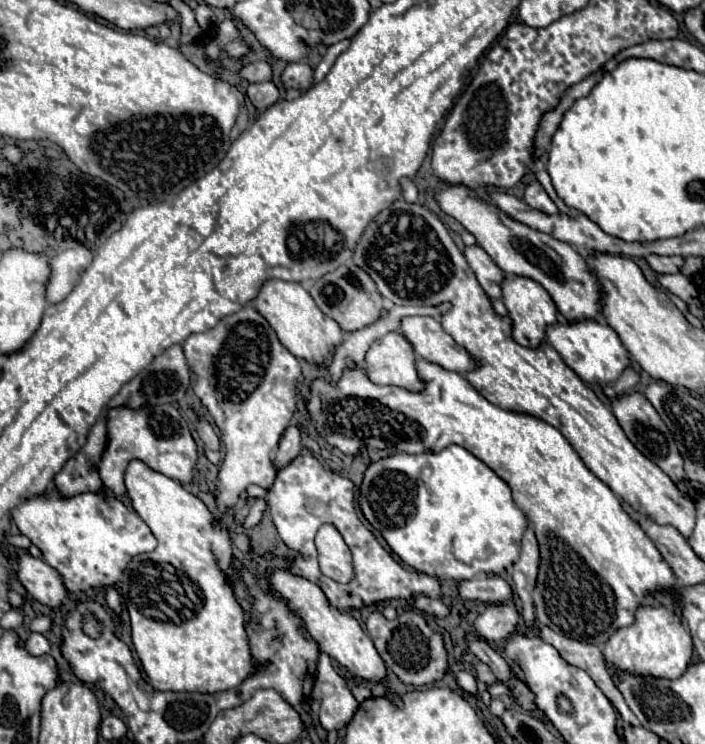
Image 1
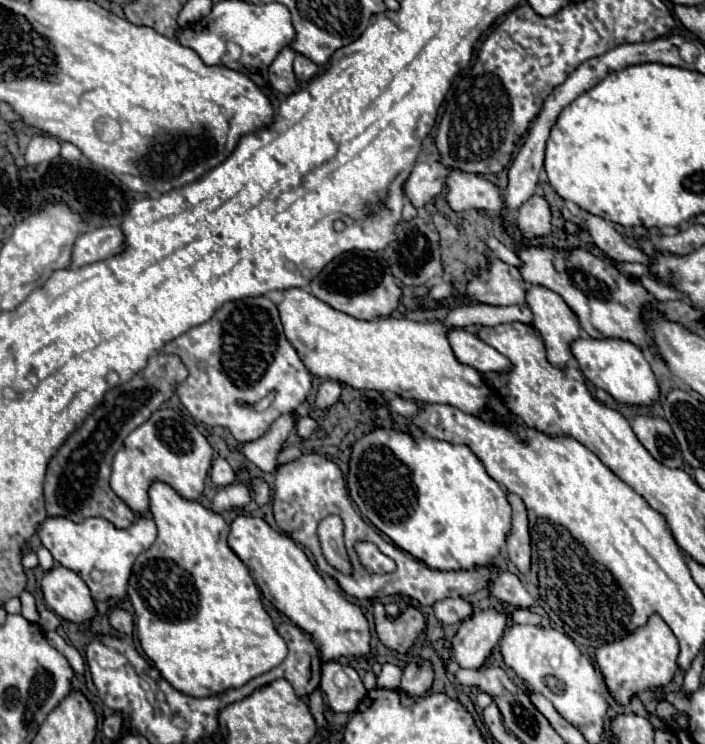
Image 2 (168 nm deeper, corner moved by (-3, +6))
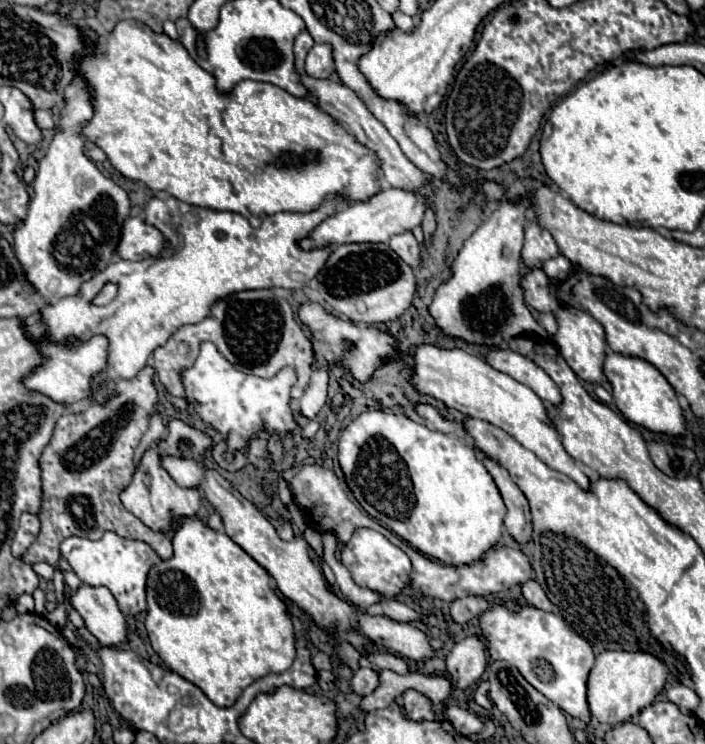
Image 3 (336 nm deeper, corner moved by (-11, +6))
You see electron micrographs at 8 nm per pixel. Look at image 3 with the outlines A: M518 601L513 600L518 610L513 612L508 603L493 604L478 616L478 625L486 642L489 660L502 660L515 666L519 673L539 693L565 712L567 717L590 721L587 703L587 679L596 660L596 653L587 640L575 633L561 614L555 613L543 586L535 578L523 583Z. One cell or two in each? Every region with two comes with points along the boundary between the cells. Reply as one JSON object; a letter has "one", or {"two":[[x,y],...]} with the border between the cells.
{"A":{"two":[[519,598],[542,610],[554,612]]}}

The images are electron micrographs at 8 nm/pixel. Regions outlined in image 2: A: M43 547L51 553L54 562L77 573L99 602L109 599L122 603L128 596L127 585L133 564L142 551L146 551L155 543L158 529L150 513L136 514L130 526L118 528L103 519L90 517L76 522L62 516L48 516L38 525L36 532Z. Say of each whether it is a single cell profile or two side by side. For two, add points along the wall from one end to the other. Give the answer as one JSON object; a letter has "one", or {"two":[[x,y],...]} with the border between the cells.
{"A":"one"}

